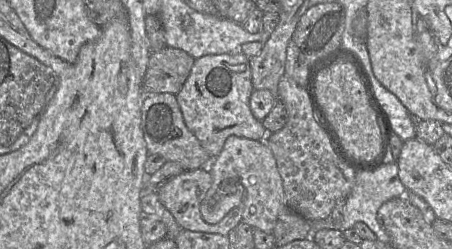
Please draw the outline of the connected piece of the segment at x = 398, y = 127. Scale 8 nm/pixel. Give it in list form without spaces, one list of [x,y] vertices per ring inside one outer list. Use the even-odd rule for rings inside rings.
[[[375,77],[373,83],[369,83],[373,95],[389,119],[393,133],[396,133],[403,141],[416,137],[416,120],[411,116],[401,101],[388,91]]]

